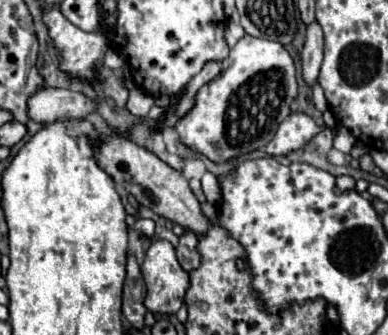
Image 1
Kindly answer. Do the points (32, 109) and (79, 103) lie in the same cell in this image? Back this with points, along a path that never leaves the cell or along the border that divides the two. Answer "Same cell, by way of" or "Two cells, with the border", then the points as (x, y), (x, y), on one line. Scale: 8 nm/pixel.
Same cell, by way of (57, 110)

